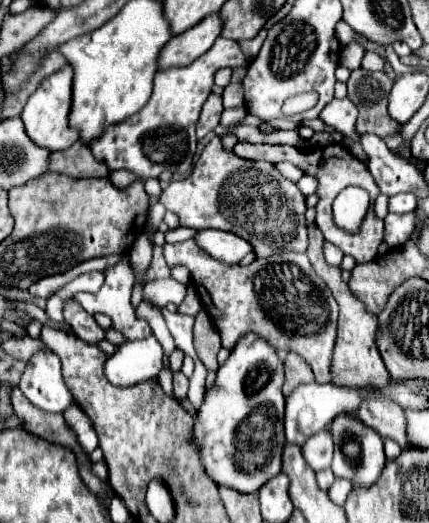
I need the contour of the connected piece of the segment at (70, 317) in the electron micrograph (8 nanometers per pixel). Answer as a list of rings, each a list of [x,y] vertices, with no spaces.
[[[68,299],[64,303],[64,321],[74,329],[74,335],[78,339],[82,339],[84,343],[96,345],[106,339],[104,329],[96,323],[96,319],[92,315],[82,311],[82,307],[78,307],[78,303],[74,303],[74,299]]]

